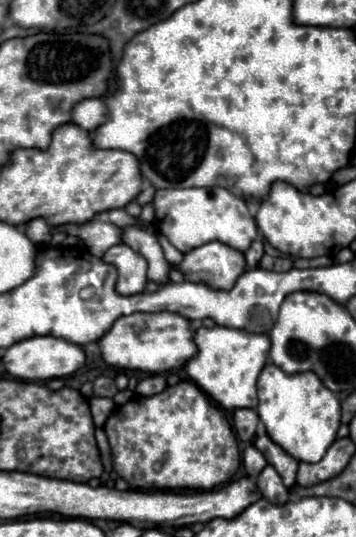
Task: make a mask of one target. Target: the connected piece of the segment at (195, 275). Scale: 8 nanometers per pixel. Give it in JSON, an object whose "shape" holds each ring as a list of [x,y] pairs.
{"shape":[[[210,241],[188,251],[180,263],[186,281],[208,283],[208,287],[216,287],[218,291],[230,291],[244,269],[244,255],[220,241]]]}

